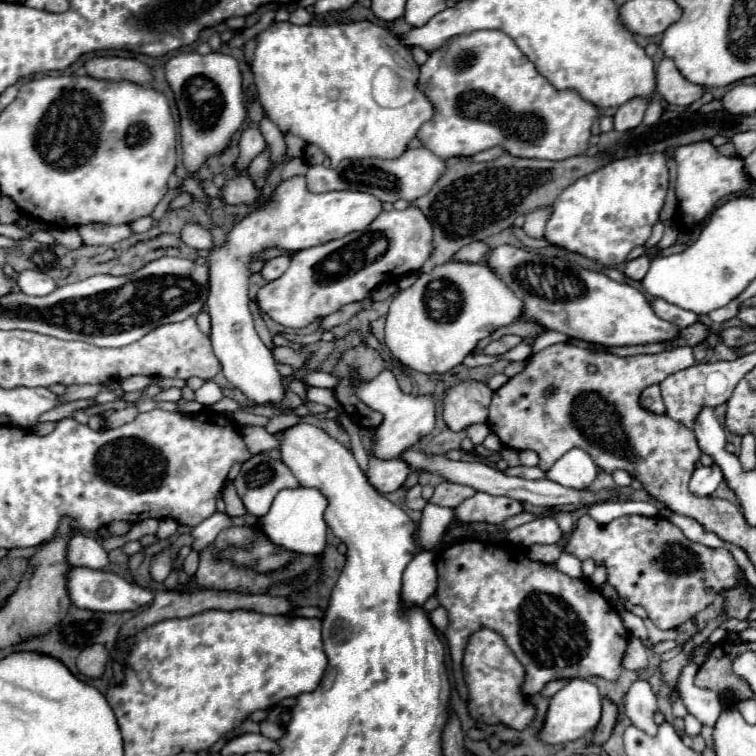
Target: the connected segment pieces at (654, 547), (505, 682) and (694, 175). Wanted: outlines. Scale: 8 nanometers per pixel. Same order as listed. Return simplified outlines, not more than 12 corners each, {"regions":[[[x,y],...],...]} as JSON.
{"regions":[[[659,516],[579,518],[563,552],[659,630],[745,578]],[[497,632],[469,638],[469,712],[523,730],[535,708],[523,666]],[[711,142],[677,148],[675,194],[685,230],[719,198],[749,188],[743,160]]]}

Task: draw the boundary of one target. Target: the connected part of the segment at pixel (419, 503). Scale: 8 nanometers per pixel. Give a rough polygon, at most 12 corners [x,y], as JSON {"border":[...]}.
{"border":[[421,486],[407,490],[405,504],[413,510],[423,510],[427,500],[421,496]]}

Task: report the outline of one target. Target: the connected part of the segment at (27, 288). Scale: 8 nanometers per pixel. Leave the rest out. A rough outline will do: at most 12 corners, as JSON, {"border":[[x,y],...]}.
{"border":[[39,270],[19,272],[19,290],[27,296],[47,296],[55,280]]}

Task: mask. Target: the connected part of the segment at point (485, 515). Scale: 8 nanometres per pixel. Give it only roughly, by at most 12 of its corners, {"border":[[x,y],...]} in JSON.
{"border":[[485,492],[457,504],[459,522],[501,524],[521,502]]}

